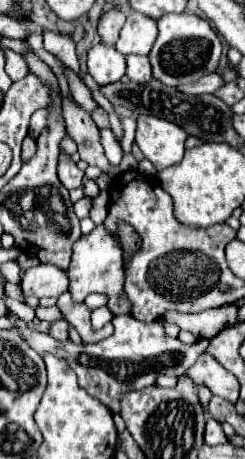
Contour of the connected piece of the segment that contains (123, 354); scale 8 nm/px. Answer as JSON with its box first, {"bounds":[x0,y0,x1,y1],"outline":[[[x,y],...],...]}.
{"bounds":[16,315,210,413],"outline":[[[116,315],[112,319],[112,324],[112,337],[98,341],[94,345],[76,345],[60,343],[52,339],[48,333],[40,333],[30,325],[24,325],[24,321],[16,321],[16,327],[22,329],[22,335],[34,351],[38,351],[40,355],[50,351],[58,357],[64,357],[68,365],[76,371],[80,387],[86,389],[92,397],[100,399],[112,413],[118,413],[118,393],[152,385],[154,377],[158,377],[160,373],[172,377],[184,375],[186,369],[190,369],[190,365],[194,365],[194,361],[206,351],[206,345],[210,345],[210,339],[198,339],[196,343],[186,345],[180,339],[168,337],[164,333],[162,323],[140,323],[130,315]]]}

